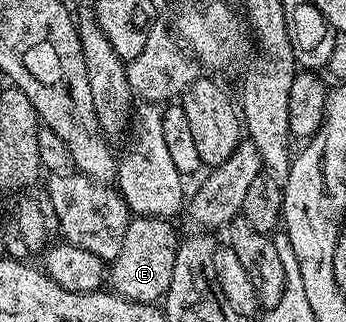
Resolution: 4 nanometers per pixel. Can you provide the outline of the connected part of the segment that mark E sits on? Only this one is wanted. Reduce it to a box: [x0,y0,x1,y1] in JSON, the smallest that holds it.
[108,216,180,303]

